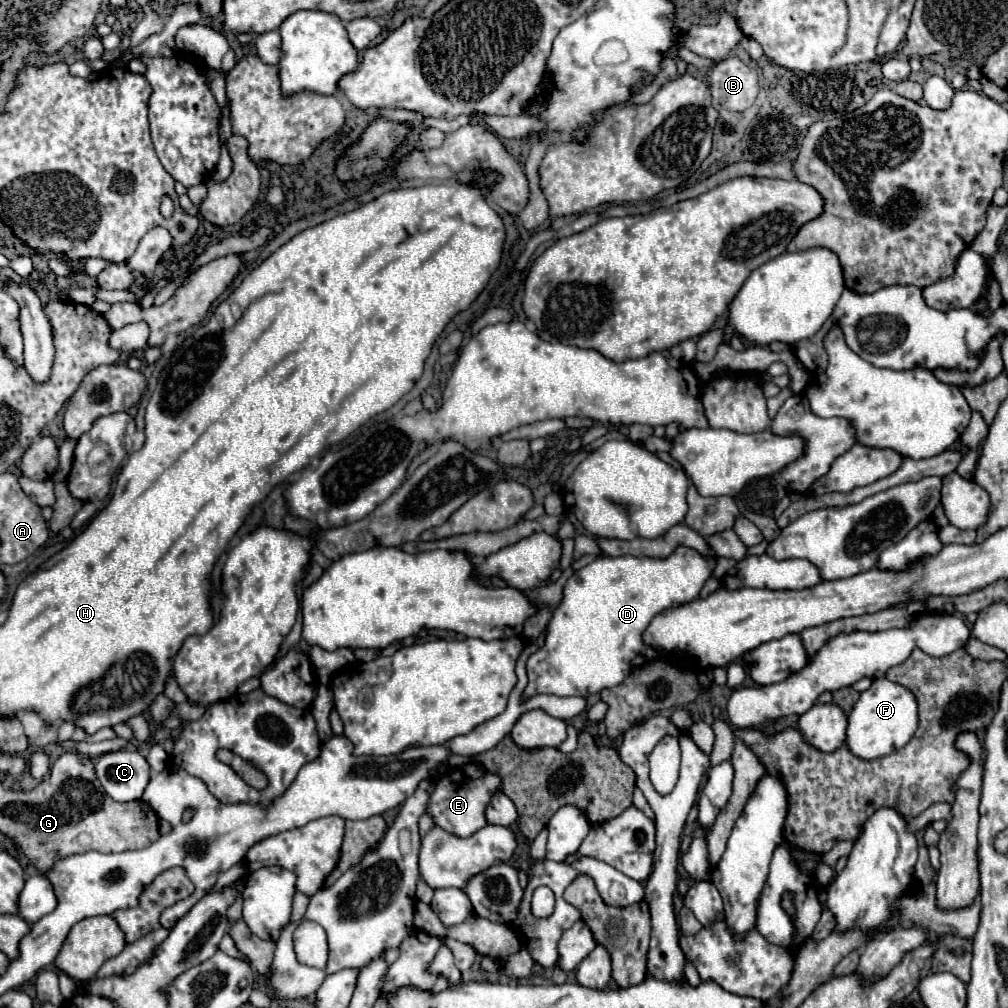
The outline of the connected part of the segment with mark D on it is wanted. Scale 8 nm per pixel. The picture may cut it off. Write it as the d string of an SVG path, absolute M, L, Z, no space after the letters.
M676 546L666 558L604 556L574 572L564 586L564 598L560 606L556 606L552 614L544 646L528 658L528 686L524 694L536 696L536 692L544 692L554 696L588 696L620 684L632 672L632 668L642 666L646 660L658 656L642 642L642 632L646 630L648 622L658 612L674 604L684 604L698 598L704 582L712 576L714 566L716 556L702 556L692 548Z

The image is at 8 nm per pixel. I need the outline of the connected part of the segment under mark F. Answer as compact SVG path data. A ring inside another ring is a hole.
M876 678L872 686L860 694L852 712L848 714L846 744L848 750L860 760L876 760L900 750L914 734L918 726L916 698L914 694L888 678Z

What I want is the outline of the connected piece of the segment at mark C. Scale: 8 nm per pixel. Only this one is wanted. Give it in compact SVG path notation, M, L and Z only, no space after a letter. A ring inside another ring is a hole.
M118 750L96 760L96 776L112 800L130 802L142 798L150 780L150 766L140 752Z

